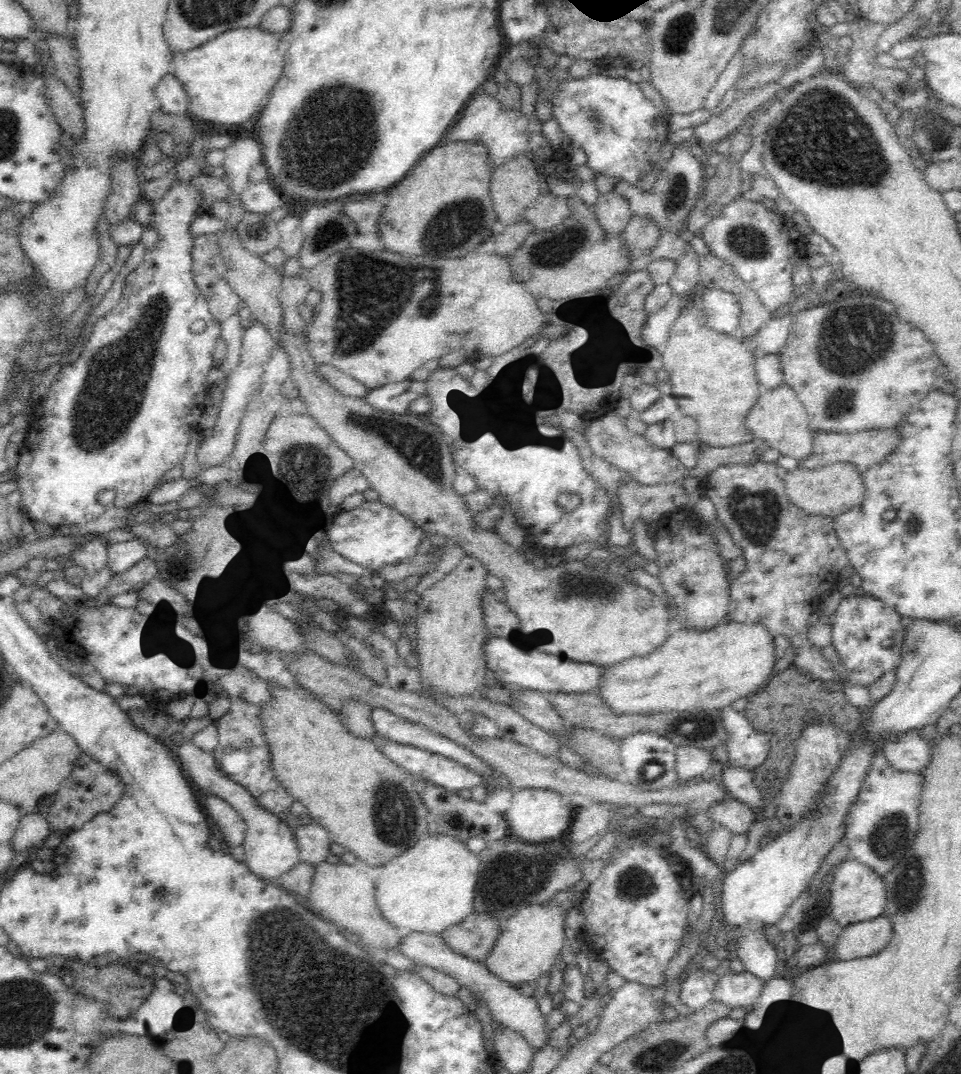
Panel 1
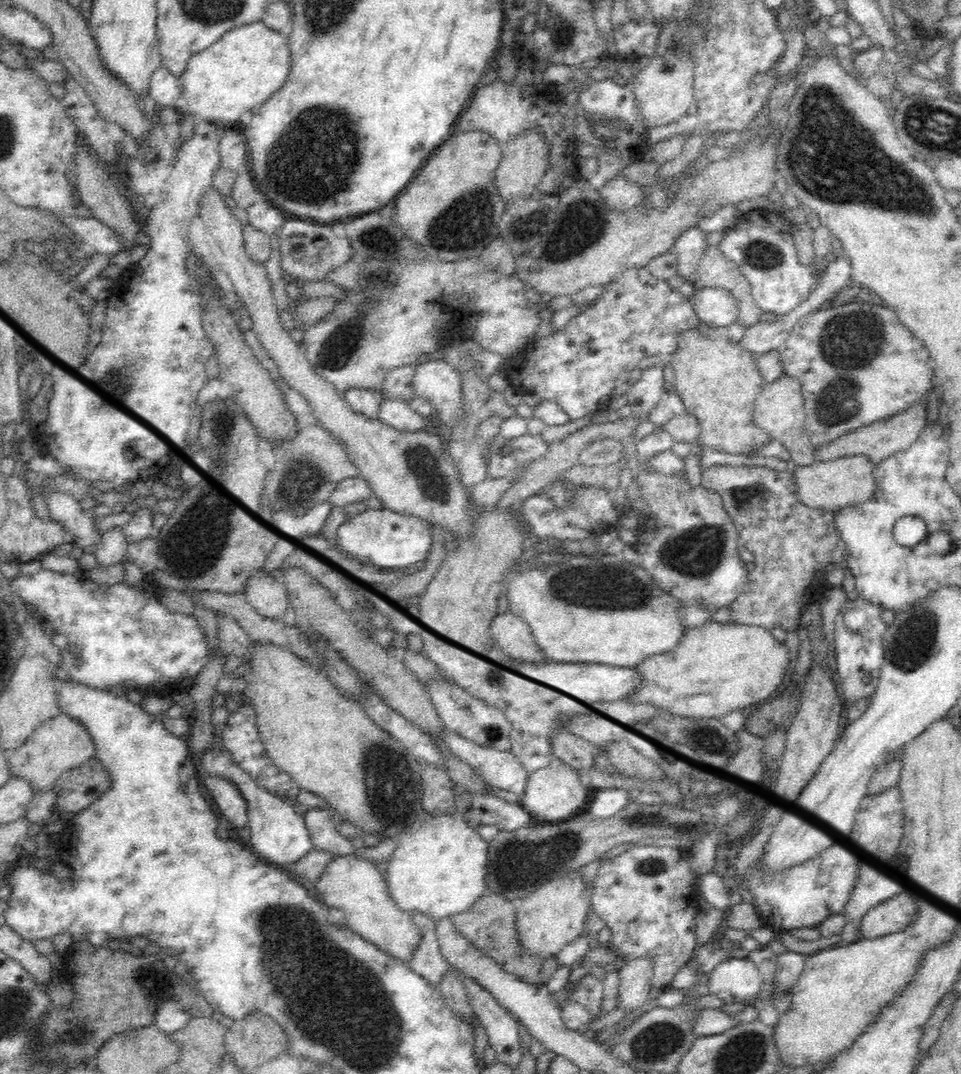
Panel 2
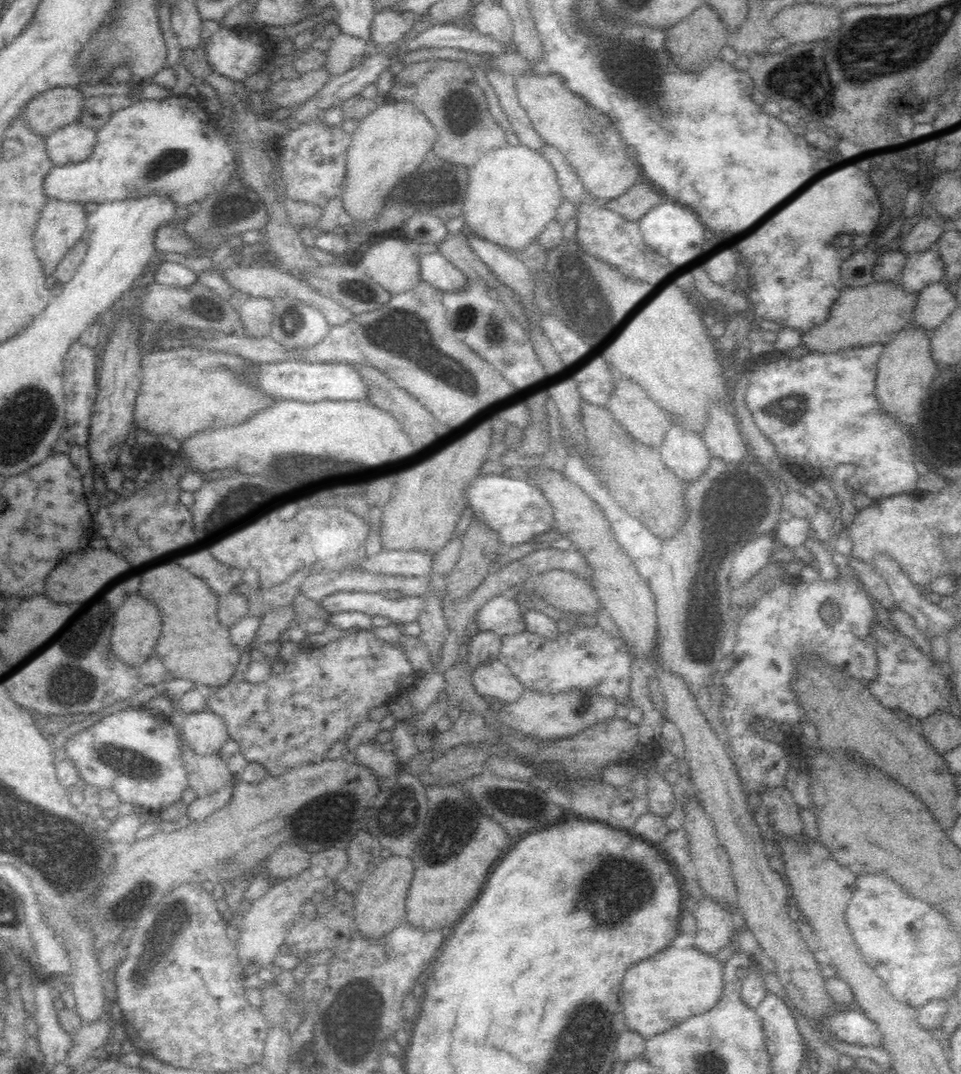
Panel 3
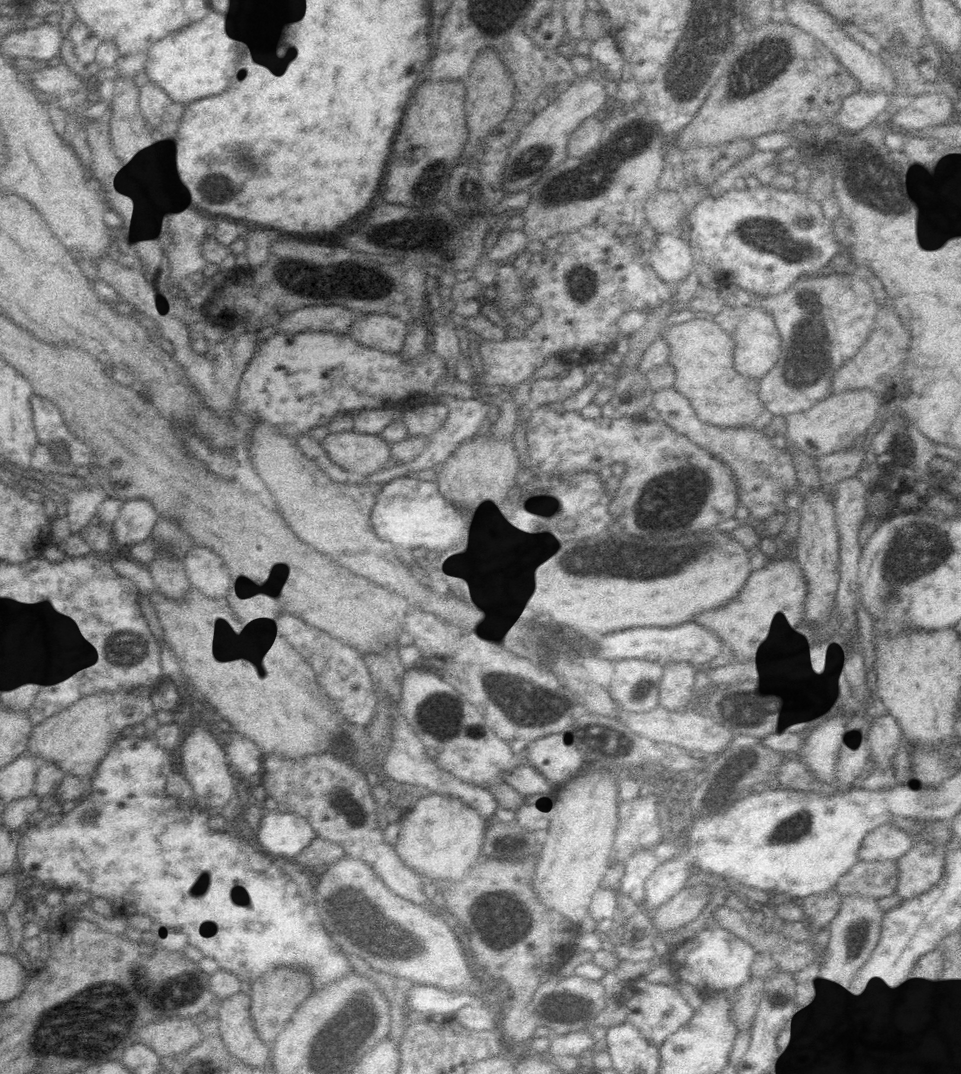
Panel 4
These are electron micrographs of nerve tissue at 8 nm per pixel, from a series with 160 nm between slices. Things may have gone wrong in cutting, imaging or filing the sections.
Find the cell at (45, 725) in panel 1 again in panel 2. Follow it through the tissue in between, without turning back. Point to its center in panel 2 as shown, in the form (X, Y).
(30, 699)

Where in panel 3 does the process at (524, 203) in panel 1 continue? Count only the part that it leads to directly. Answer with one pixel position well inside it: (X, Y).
(379, 906)

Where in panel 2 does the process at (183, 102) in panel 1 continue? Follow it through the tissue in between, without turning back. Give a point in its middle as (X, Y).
(165, 89)

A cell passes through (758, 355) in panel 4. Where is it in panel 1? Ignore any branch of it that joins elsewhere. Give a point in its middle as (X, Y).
(779, 418)

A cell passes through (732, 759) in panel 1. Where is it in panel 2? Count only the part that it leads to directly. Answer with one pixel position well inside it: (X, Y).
(747, 767)

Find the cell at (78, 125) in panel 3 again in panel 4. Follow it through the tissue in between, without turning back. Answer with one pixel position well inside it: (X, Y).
(884, 844)

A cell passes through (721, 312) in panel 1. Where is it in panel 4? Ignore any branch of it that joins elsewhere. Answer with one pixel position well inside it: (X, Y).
(671, 257)

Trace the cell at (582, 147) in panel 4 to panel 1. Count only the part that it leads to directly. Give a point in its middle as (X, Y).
(612, 212)

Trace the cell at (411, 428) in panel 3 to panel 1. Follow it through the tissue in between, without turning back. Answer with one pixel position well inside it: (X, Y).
(501, 622)

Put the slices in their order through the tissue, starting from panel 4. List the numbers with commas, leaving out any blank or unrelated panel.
4, 3, 2, 1

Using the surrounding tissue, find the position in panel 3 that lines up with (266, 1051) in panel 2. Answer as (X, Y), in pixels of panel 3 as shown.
(695, 8)

